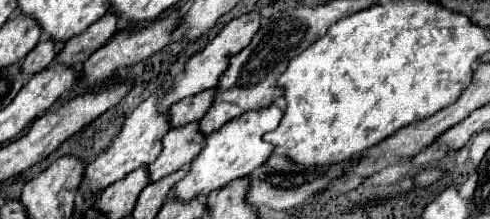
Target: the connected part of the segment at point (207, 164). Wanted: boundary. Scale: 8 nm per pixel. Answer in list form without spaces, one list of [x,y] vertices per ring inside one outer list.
[[[271,103],[265,109],[247,111],[239,119],[231,119],[231,123],[225,123],[219,131],[207,135],[205,147],[193,159],[187,177],[181,179],[173,187],[175,197],[179,197],[183,201],[201,199],[201,197],[207,197],[213,189],[225,187],[233,179],[245,177],[251,171],[255,171],[255,167],[259,167],[259,163],[265,163],[271,157],[273,149],[275,149],[275,147],[271,147],[271,143],[265,143],[261,137],[263,137],[263,133],[273,131],[279,125],[281,117],[283,117],[283,109],[279,105],[275,105],[275,103]]]

